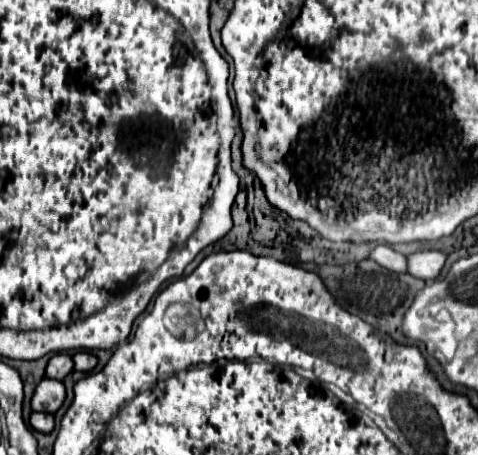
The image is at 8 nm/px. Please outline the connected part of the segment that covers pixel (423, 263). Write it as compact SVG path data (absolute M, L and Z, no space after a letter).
M418 251L408 255L406 261L408 261L406 273L410 273L412 277L436 279L446 261L446 255L442 251Z

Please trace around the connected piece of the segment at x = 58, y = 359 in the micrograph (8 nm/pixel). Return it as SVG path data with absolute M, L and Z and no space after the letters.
M58 353L54 357L50 357L48 365L46 365L46 377L50 379L64 379L70 371L72 371L74 363L72 363L72 357L66 355L66 353Z

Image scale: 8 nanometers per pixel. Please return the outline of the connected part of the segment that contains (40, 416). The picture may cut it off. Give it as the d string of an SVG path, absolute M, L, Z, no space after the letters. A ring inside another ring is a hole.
M32 413L30 425L40 433L50 433L54 429L54 415L52 413Z

